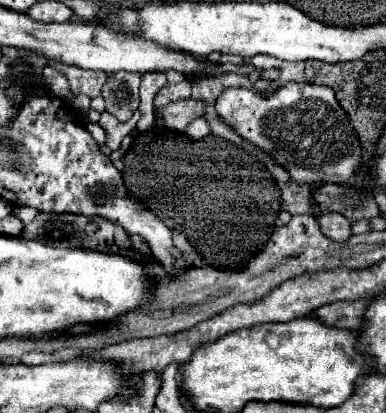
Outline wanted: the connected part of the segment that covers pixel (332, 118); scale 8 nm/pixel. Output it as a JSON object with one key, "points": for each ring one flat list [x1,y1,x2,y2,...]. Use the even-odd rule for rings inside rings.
{"points":[[287,83,269,97,263,97,257,91,249,89,227,89,217,99,217,113,241,137,251,141,253,145,259,145,277,163,281,163,297,183,317,183,317,181,349,183,355,171,363,165,361,143,347,121,347,113,339,107,335,93,329,87,309,85,309,83,307,85]]}

